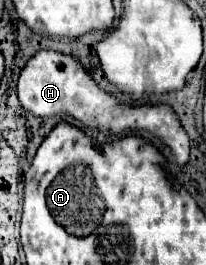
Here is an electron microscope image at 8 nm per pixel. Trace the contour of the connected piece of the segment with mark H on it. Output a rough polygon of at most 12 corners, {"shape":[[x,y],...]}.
{"shape":[[39,50],[21,70],[21,106],[85,132],[149,132],[181,168],[189,136],[167,104],[129,106],[83,66]]}

